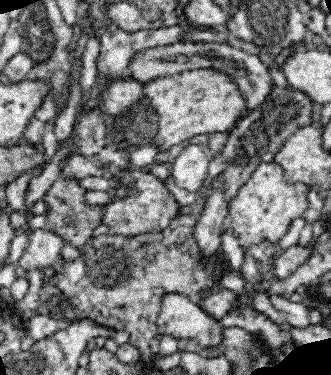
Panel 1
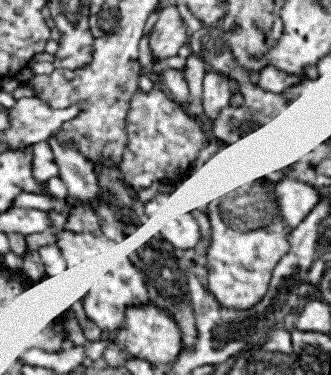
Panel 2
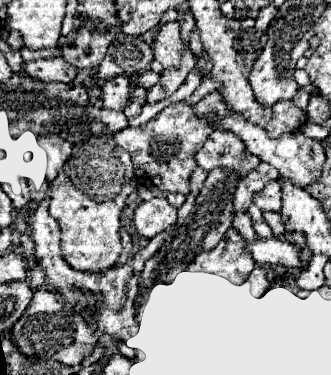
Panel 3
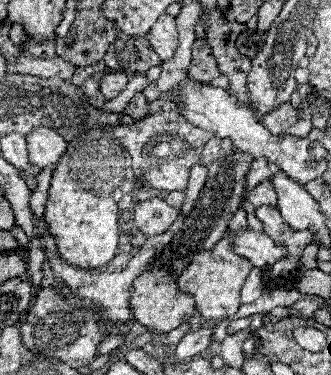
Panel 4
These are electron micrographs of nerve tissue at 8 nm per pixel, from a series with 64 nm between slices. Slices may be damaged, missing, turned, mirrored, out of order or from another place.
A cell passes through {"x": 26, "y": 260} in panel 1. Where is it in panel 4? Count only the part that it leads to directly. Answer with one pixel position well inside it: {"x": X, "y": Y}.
{"x": 163, "y": 36}

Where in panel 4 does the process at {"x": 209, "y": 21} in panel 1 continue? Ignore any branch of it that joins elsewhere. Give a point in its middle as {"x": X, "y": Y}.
{"x": 8, "y": 267}

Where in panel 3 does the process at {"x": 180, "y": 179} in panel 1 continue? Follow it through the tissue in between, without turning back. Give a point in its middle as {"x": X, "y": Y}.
{"x": 153, "y": 217}

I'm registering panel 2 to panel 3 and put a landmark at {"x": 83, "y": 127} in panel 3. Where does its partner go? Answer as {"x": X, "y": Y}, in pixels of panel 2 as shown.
{"x": 244, "y": 130}

